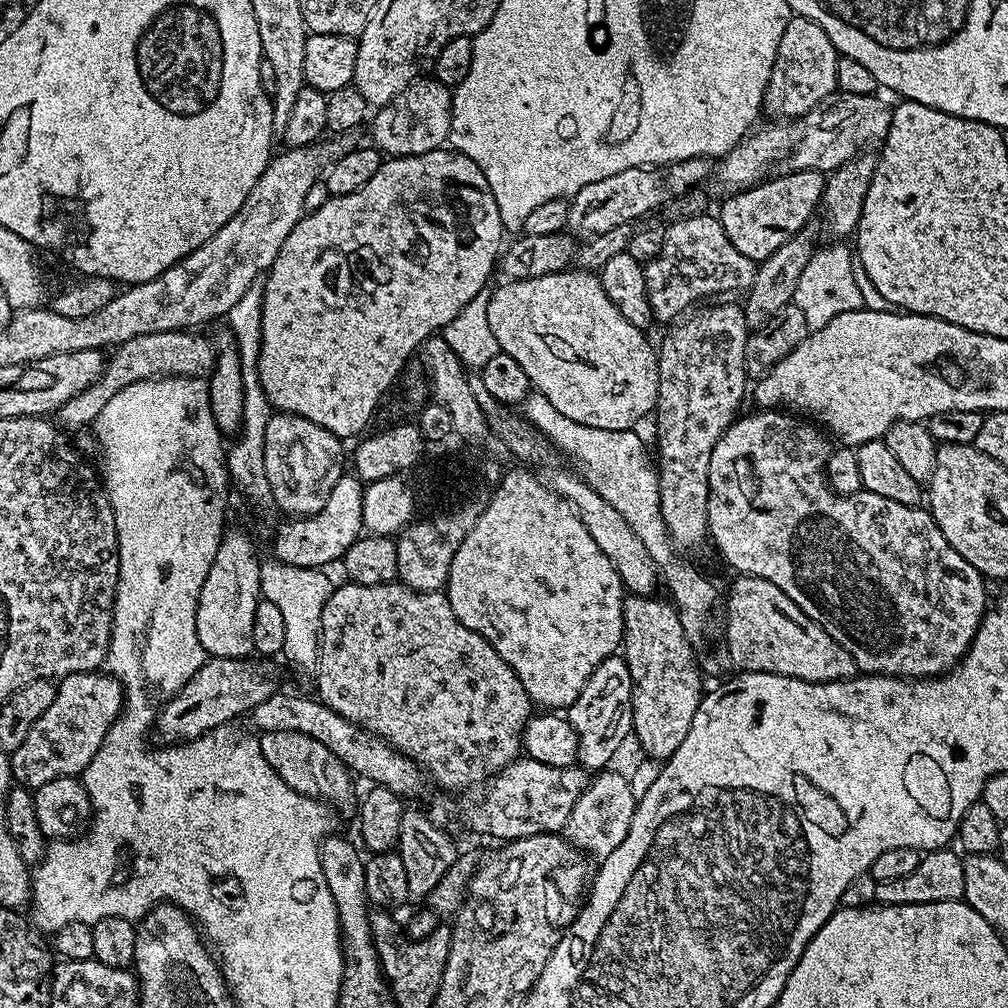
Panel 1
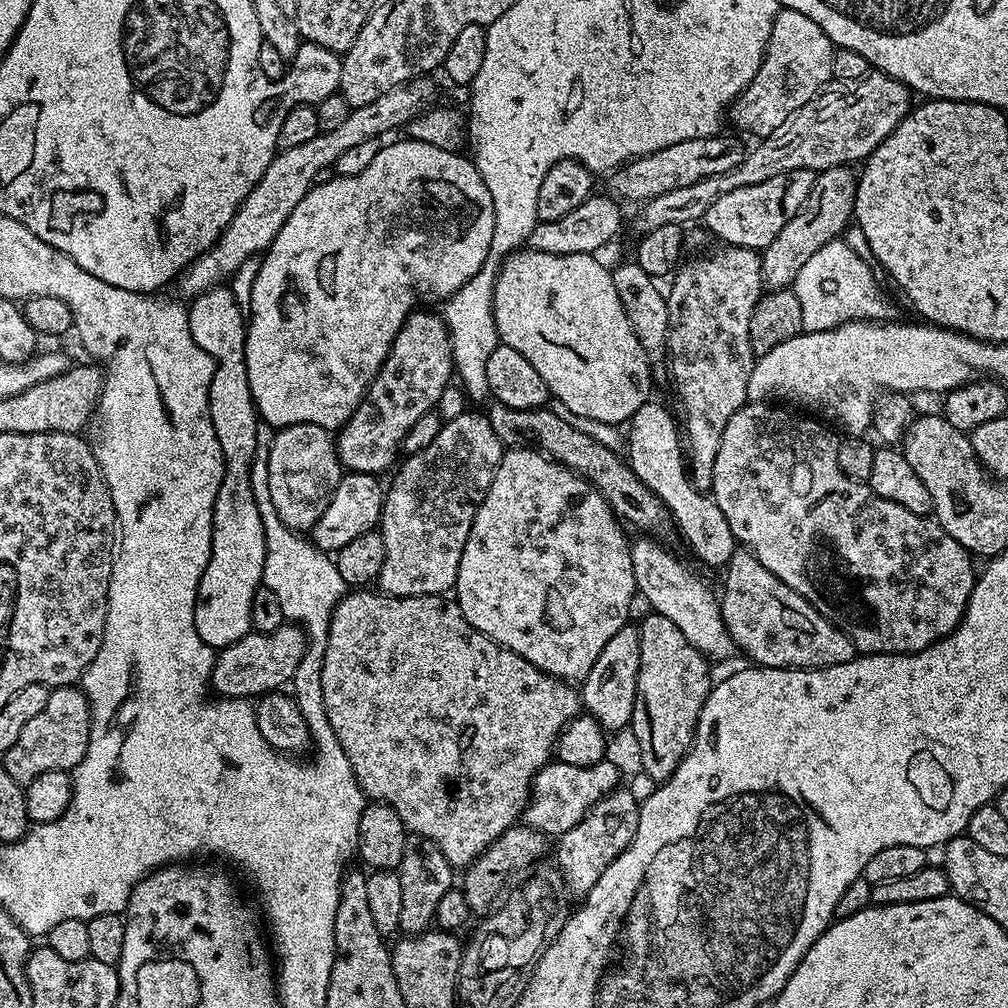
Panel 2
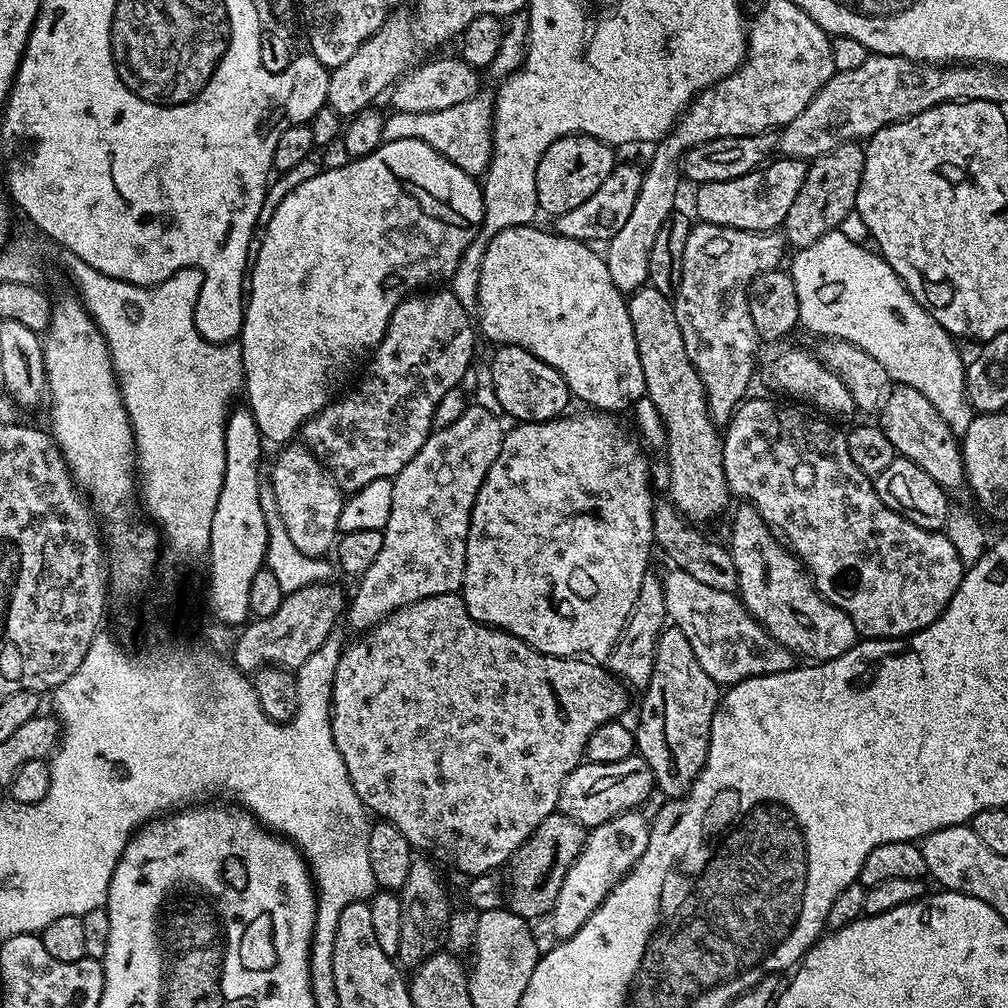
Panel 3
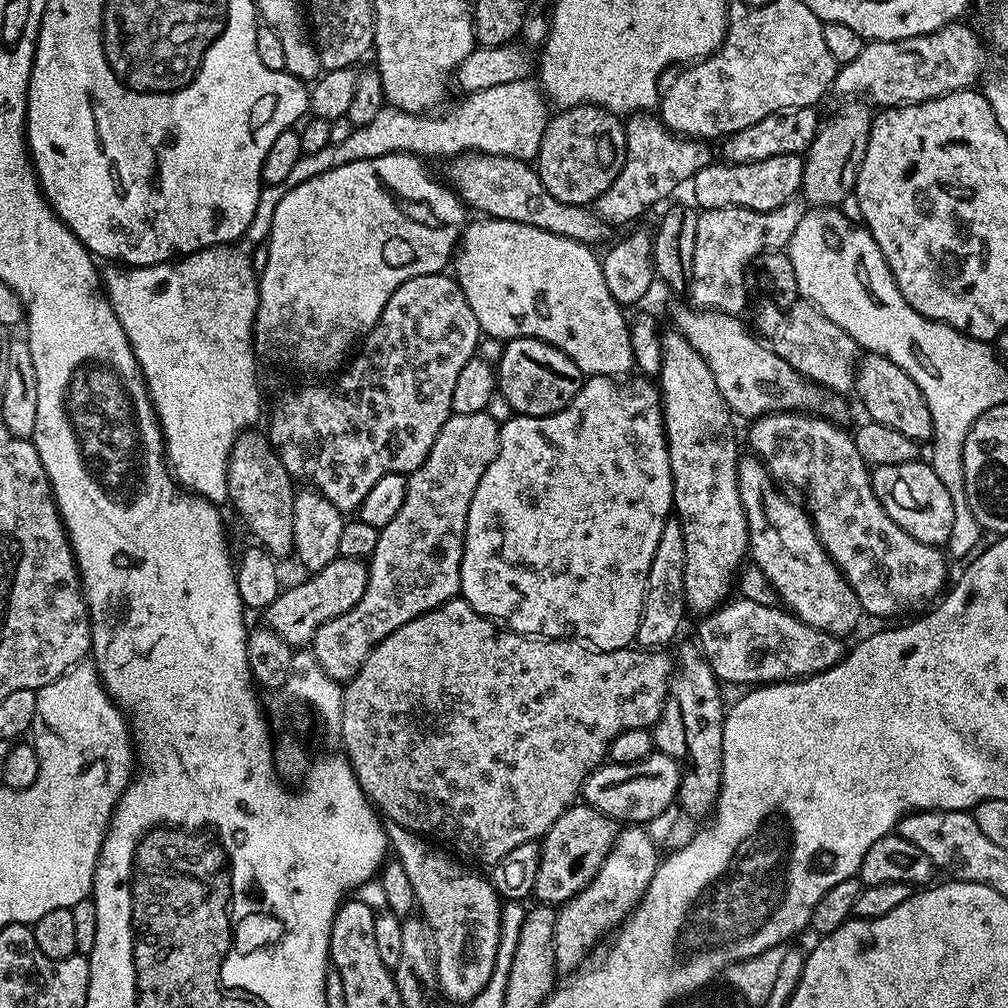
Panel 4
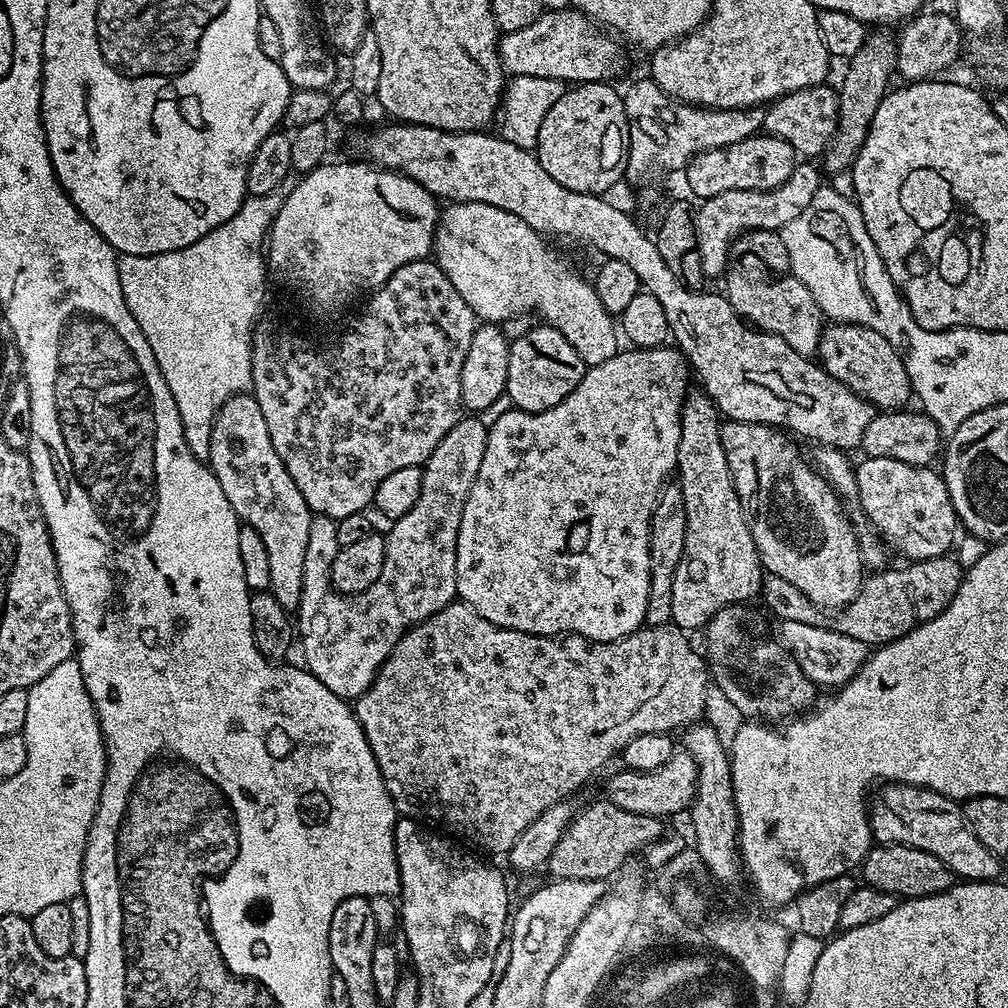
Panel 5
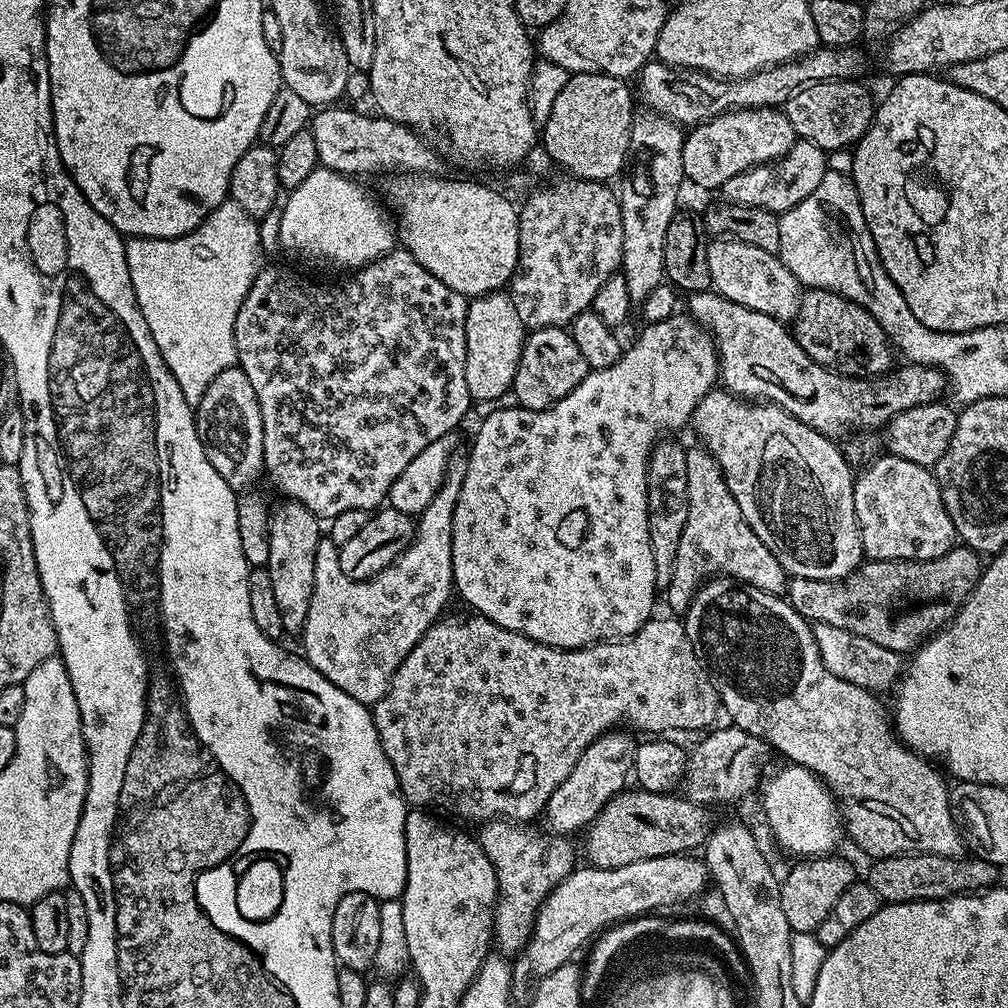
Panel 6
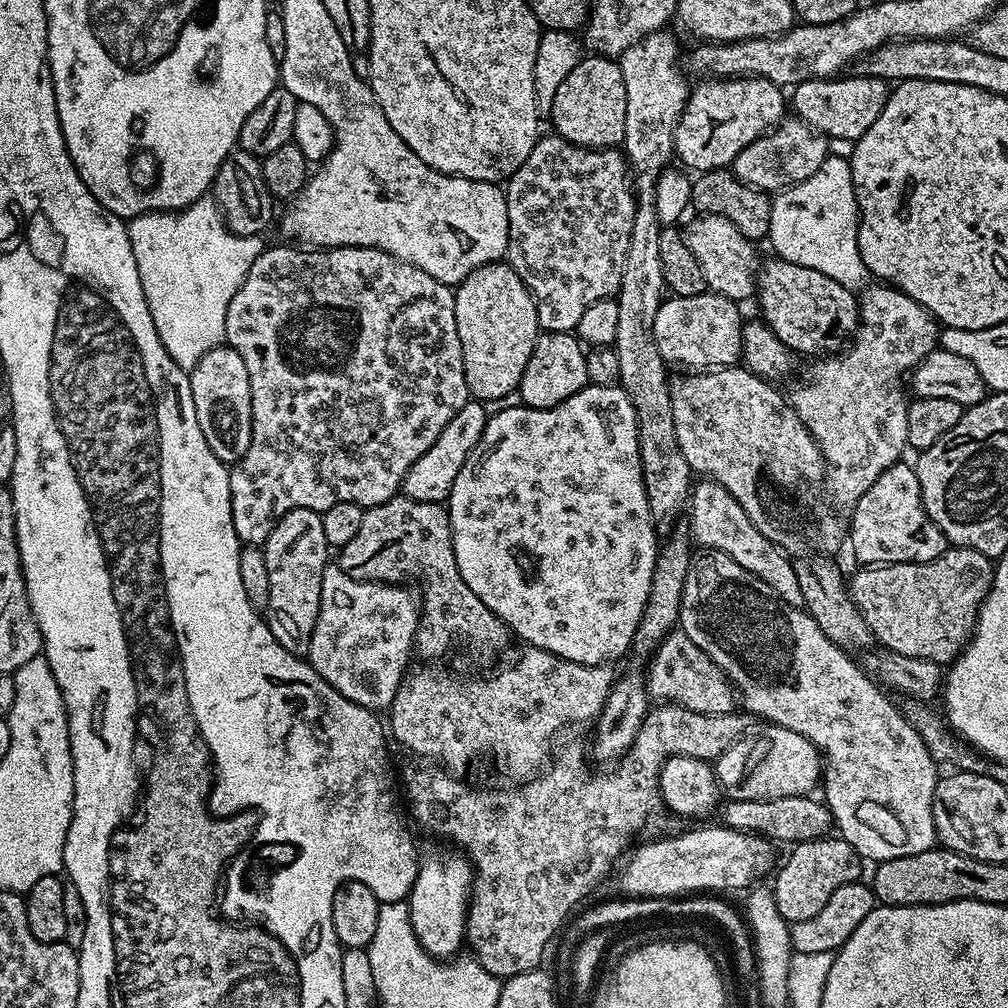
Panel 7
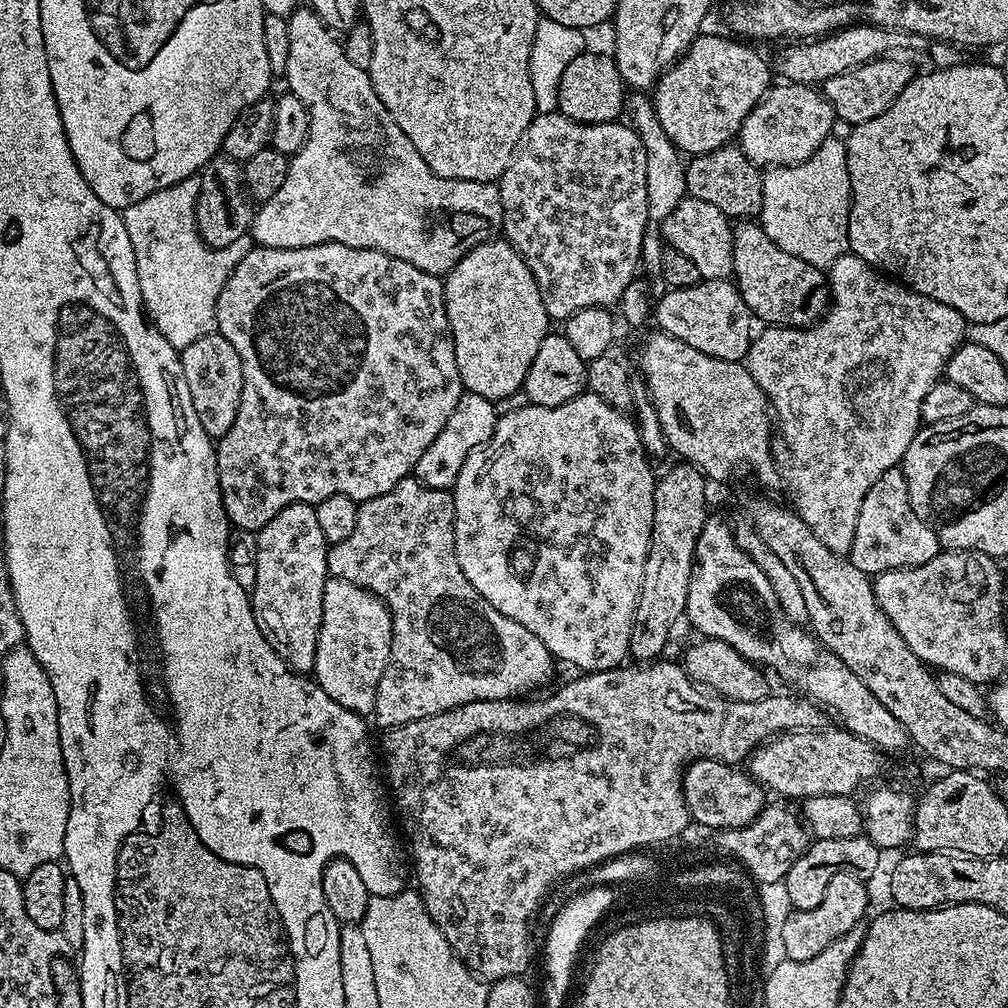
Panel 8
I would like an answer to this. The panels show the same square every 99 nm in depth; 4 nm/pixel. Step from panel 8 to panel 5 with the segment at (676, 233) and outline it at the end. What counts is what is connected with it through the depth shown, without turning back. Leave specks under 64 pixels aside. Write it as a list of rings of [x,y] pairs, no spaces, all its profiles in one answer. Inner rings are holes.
[[[731,272],[726,276],[726,295],[730,306],[739,314],[741,320],[759,328],[761,332],[769,332],[782,338],[782,342],[798,350],[798,354],[809,358],[817,355],[820,333],[826,327],[826,320],[818,302],[814,302],[814,294],[810,294],[810,290],[802,286],[797,276],[780,274],[775,278],[768,278],[772,280],[759,280],[748,272]]]

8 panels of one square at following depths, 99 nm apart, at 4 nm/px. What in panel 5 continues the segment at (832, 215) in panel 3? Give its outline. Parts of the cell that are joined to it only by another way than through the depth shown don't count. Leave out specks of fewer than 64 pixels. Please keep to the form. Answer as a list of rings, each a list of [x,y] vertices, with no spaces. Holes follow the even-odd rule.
[[[876,30],[866,38],[862,50],[847,61],[848,69],[844,72],[844,81],[838,84],[840,98],[840,117],[836,134],[828,151],[822,157],[822,168],[825,173],[847,173],[852,167],[852,161],[866,142],[866,134],[870,130],[870,122],[874,122],[874,113],[882,102],[882,98],[890,91],[888,79],[897,71],[897,37],[891,36],[891,31]]]

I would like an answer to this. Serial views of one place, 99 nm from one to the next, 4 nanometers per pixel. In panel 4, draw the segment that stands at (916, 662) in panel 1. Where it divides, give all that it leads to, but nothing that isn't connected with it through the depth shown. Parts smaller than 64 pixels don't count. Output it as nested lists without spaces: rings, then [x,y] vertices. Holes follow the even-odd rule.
[[[771,412],[765,416],[755,417],[751,421],[751,424],[752,429],[748,432],[748,444],[753,449],[749,449],[754,453],[756,459],[768,469],[768,474],[772,477],[773,481],[779,482],[781,485],[789,484],[794,491],[801,492],[804,495],[805,501],[803,500],[803,503],[812,517],[812,524],[816,528],[816,533],[822,542],[825,552],[840,567],[840,572],[844,575],[844,580],[852,587],[861,609],[867,615],[869,612],[872,616],[900,616],[903,612],[914,611],[919,604],[924,604],[927,600],[933,599],[932,601],[935,601],[945,591],[946,585],[949,583],[947,564],[949,561],[946,559],[945,553],[937,545],[923,544],[914,538],[910,538],[910,534],[906,534],[906,530],[902,530],[902,526],[898,526],[898,522],[894,522],[890,518],[890,514],[886,514],[886,510],[882,510],[882,502],[878,502],[878,498],[872,489],[869,465],[865,464],[862,454],[858,454],[858,446],[851,431],[843,432],[840,429],[841,425],[839,423],[833,422],[819,414],[805,414],[803,412]]]

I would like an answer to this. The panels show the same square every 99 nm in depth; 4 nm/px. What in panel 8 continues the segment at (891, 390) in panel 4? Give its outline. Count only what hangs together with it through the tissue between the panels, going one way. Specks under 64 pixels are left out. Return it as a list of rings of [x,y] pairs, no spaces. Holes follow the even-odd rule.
[[[744,218],[732,230],[732,276],[736,288],[742,294],[742,302],[752,311],[757,321],[765,320],[768,326],[783,326],[785,328],[806,328],[815,324],[823,317],[826,305],[830,300],[828,282],[825,273],[815,268],[810,262],[802,262],[802,258],[794,258],[794,254],[786,254],[772,239],[765,234],[764,229],[752,218]]]

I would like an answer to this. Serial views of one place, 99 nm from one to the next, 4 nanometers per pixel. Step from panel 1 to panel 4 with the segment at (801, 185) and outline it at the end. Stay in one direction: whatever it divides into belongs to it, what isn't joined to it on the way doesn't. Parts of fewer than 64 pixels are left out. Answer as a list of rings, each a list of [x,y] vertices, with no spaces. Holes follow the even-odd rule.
[[[778,154],[774,158],[762,158],[749,164],[725,164],[713,162],[698,170],[690,181],[695,207],[749,208],[769,212],[793,199],[800,192],[804,173],[804,157],[800,154]]]

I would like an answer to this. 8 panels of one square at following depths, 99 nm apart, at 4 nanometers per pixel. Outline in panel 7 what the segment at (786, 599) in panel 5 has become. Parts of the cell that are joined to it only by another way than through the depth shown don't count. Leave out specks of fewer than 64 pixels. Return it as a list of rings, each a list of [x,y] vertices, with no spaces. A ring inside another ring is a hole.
[[[949,547],[941,556],[934,558],[925,564],[878,564],[875,566],[860,566],[855,569],[857,572],[850,576],[850,595],[852,601],[858,606],[862,618],[866,618],[866,626],[870,626],[875,643],[881,649],[898,654],[906,654],[910,658],[926,658],[930,662],[941,666],[951,665],[964,650],[964,645],[972,638],[972,633],[976,630],[976,620],[980,617],[980,608],[984,604],[986,594],[992,585],[992,574],[994,564],[987,556],[983,556],[978,550],[971,548]]]

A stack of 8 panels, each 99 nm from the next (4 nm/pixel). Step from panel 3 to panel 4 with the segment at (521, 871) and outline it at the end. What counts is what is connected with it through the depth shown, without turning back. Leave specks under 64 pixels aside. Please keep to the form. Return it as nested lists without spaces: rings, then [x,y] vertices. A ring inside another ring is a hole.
[[[577,802],[571,808],[567,808],[562,815],[550,826],[550,830],[539,841],[540,861],[538,862],[537,877],[531,891],[533,897],[544,906],[562,906],[567,900],[572,899],[585,888],[594,878],[616,841],[618,831],[617,821],[611,820],[606,814],[594,810],[588,804]]]

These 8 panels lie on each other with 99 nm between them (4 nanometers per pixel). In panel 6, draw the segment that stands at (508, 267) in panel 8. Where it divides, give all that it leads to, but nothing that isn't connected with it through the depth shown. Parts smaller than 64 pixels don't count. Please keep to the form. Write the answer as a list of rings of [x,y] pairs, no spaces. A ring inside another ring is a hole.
[[[507,291],[487,292],[485,296],[477,296],[469,303],[466,314],[466,390],[470,390],[473,401],[497,398],[511,389],[525,339],[524,323],[522,318],[518,318],[518,310],[514,308],[512,297]]]

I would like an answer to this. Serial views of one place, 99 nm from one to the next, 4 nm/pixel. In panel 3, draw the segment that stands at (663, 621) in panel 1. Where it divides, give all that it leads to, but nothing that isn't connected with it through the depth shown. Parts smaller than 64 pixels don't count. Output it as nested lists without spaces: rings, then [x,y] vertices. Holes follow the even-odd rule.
[[[675,626],[665,627],[664,633],[658,638],[652,676],[648,680],[647,688],[642,692],[644,701],[640,704],[640,725],[635,725],[634,735],[636,752],[650,766],[656,778],[656,788],[664,791],[668,798],[687,796],[693,782],[703,770],[710,742],[710,726],[721,695],[721,689],[712,681],[710,674],[702,670],[698,658],[694,658],[694,646],[690,646],[690,638],[686,638],[686,634],[682,634],[682,630]]]

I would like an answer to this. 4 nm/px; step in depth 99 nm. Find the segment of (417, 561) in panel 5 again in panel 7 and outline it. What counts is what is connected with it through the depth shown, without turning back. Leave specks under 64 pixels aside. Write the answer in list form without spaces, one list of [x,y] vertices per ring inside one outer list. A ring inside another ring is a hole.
[[[338,566],[325,568],[322,574],[322,598],[320,599],[320,613],[318,622],[314,626],[314,634],[310,642],[307,659],[312,669],[323,680],[330,682],[342,698],[350,698],[363,708],[373,710],[391,709],[396,691],[400,689],[400,682],[406,675],[404,667],[408,658],[414,654],[416,643],[416,627],[420,625],[421,601],[411,592],[411,587],[399,584],[382,584],[371,580],[355,580],[350,578]]]

